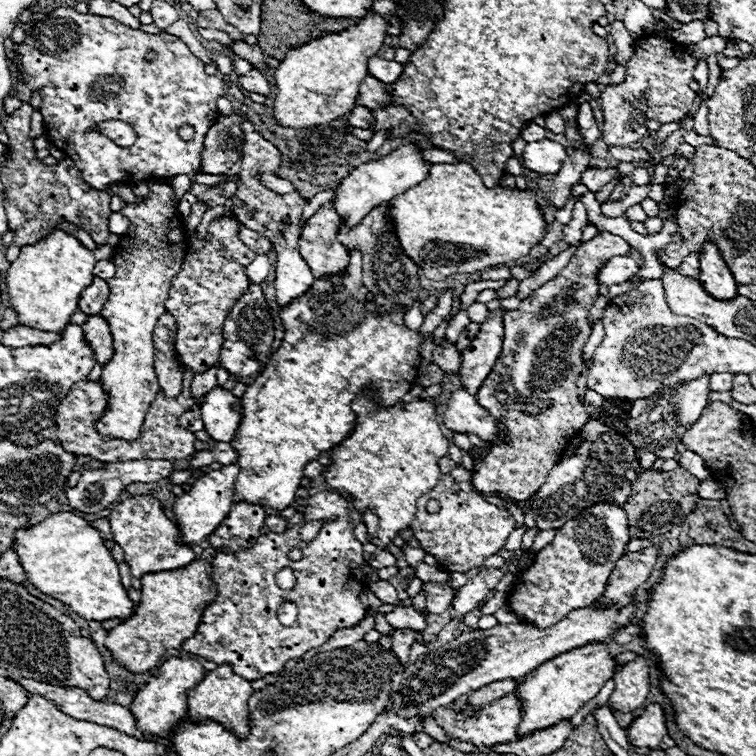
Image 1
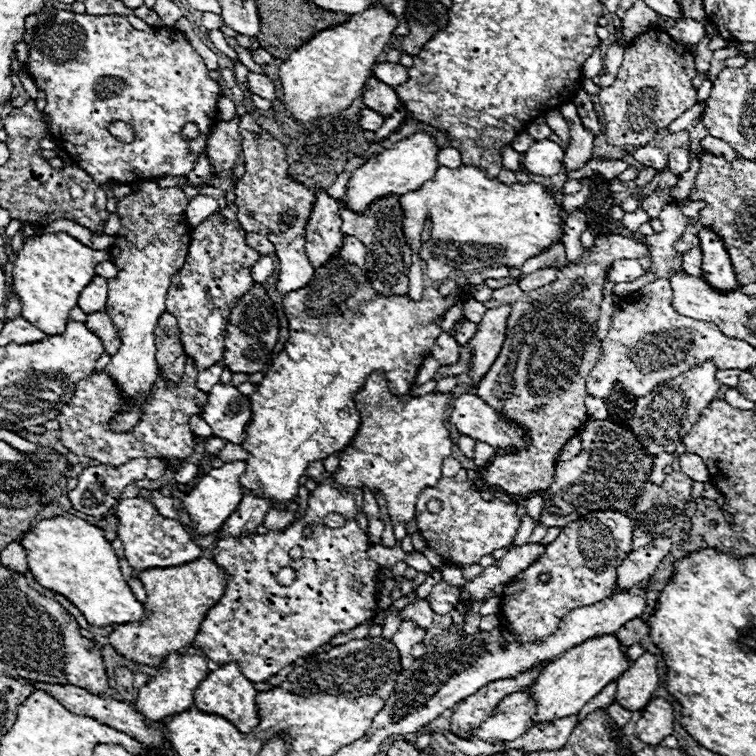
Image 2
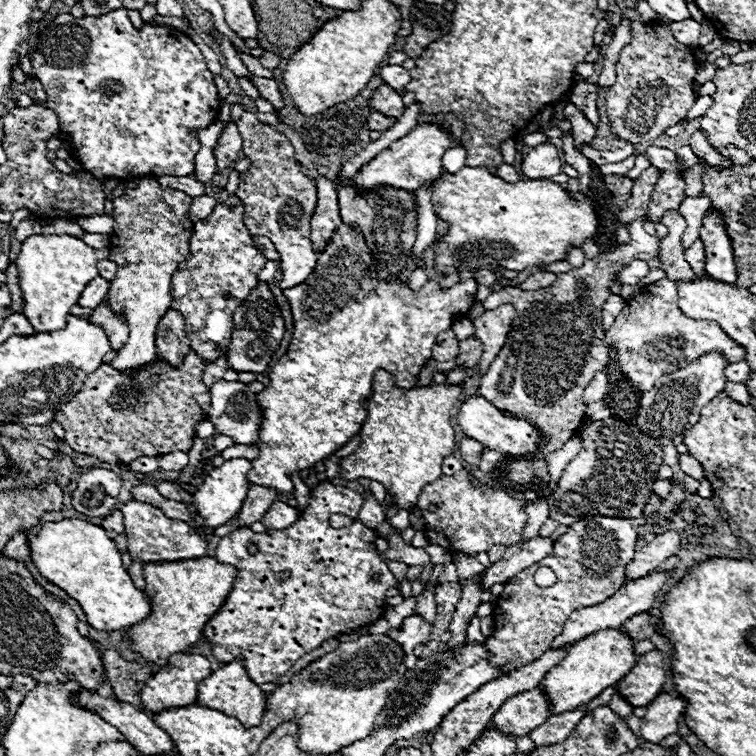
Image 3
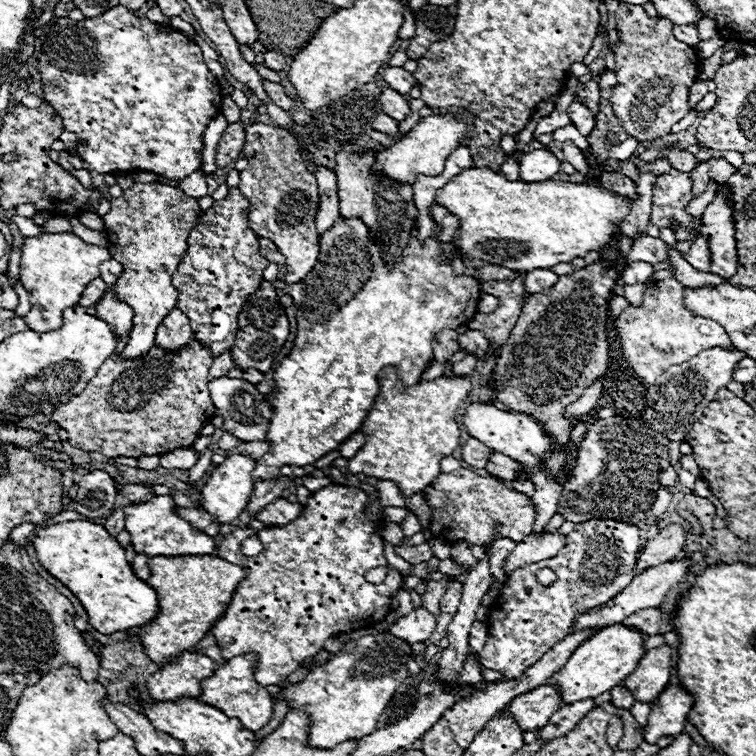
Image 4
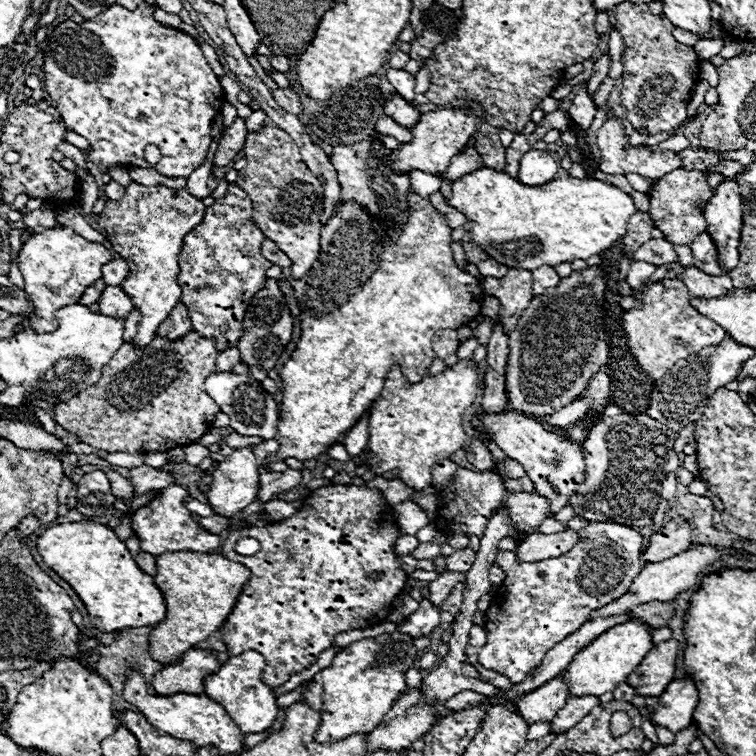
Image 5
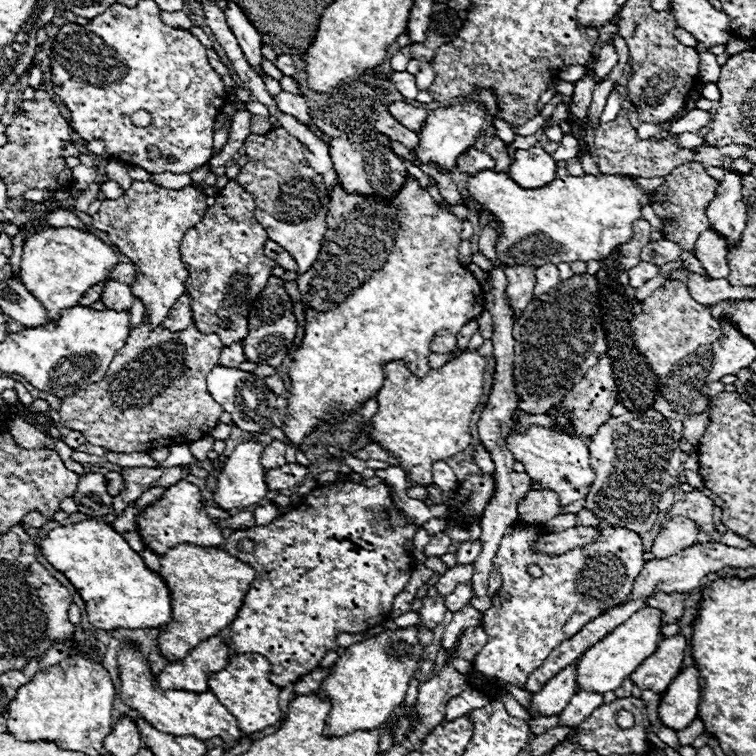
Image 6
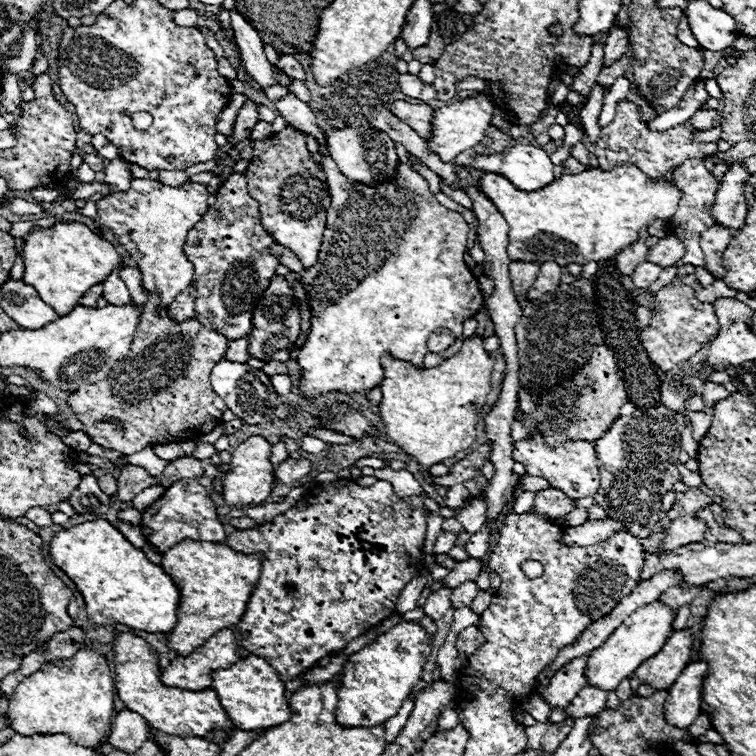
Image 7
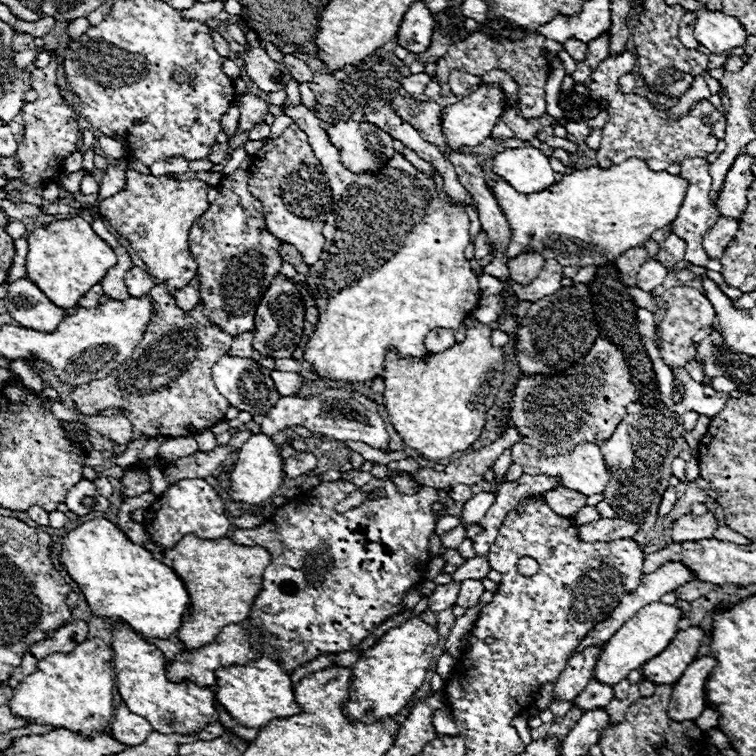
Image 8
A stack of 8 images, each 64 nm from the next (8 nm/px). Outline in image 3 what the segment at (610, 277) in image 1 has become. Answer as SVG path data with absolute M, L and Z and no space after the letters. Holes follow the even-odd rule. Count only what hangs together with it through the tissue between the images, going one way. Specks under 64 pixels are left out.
M634 260L634 262L630 262L628 266L624 266L618 272L618 280L622 284L630 284L632 286L632 284L638 284L648 272L650 272L650 268L648 268L648 264L644 260Z

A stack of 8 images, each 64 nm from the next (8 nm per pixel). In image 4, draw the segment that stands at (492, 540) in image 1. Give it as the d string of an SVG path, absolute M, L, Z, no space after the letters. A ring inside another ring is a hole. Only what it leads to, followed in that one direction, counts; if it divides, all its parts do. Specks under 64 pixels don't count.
M458 468L452 474L440 474L426 490L428 502L432 506L430 532L434 538L454 544L456 540L466 540L468 546L484 546L498 538L510 538L520 542L522 536L532 532L536 522L536 510L532 498L520 492L508 490L502 482L492 476L478 476L466 468Z

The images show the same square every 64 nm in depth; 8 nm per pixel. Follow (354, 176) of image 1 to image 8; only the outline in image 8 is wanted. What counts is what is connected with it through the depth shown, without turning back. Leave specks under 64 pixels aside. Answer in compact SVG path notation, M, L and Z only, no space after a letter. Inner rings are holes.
M482 84L472 94L462 98L460 102L446 108L442 116L442 128L448 138L450 148L464 148L464 146L478 146L486 138L490 138L492 128L500 122L500 116L506 108L506 94L500 84Z

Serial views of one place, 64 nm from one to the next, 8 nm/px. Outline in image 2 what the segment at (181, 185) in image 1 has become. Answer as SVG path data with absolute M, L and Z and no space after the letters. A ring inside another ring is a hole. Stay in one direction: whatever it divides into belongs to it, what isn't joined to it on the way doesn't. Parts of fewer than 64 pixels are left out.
M202 152L200 160L196 162L196 168L192 172L188 172L188 176L184 176L188 180L188 184L206 184L206 180L212 176L212 164L208 160L208 154Z

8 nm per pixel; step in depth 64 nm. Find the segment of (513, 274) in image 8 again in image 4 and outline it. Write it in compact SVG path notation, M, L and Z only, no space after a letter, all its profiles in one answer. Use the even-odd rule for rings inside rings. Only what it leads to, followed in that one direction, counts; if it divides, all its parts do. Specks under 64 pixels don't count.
M514 272L508 280L490 280L482 284L484 294L494 294L500 298L500 306L494 314L476 314L470 322L470 330L480 330L484 336L496 346L504 344L522 312L524 300L528 296L526 286L524 286L526 274L524 272Z

